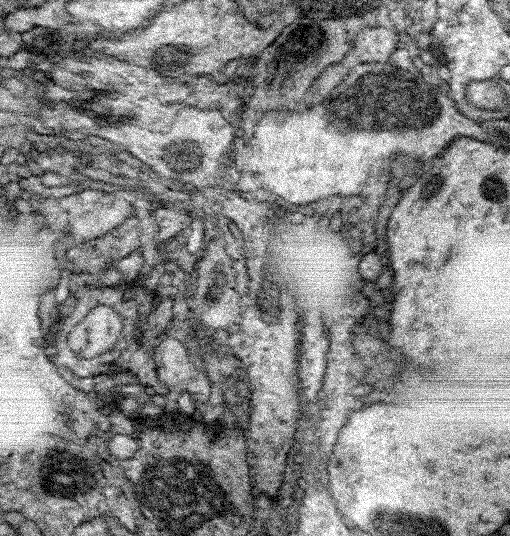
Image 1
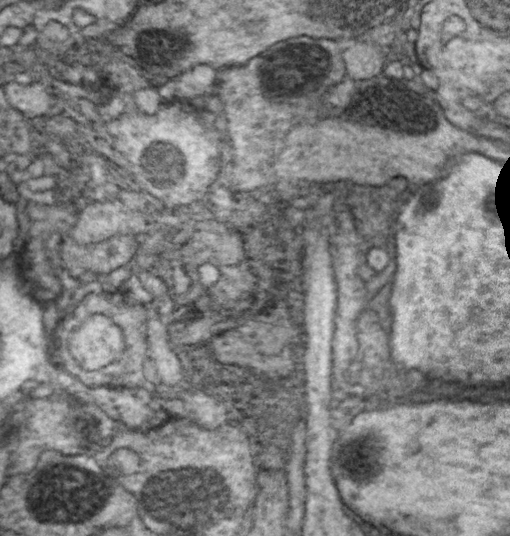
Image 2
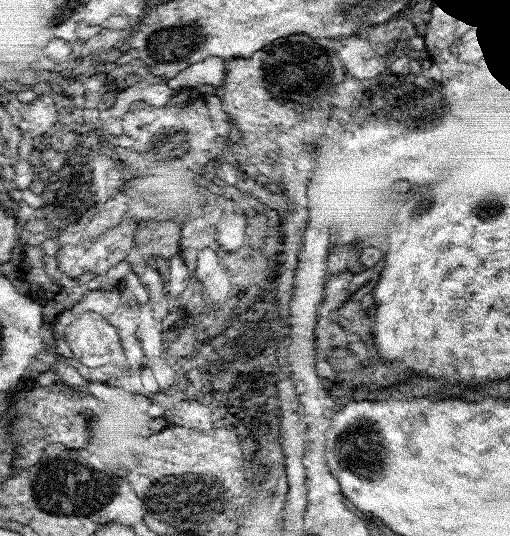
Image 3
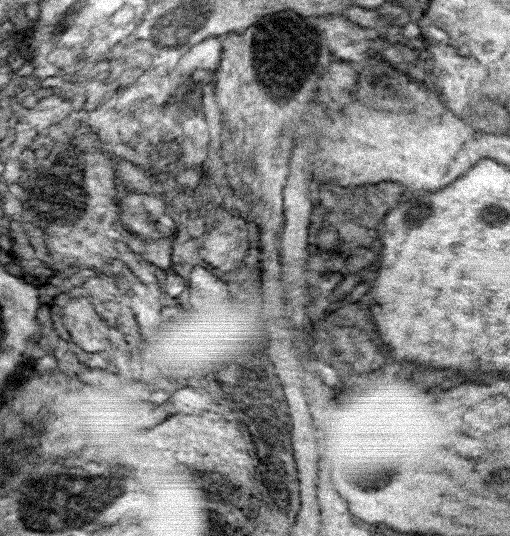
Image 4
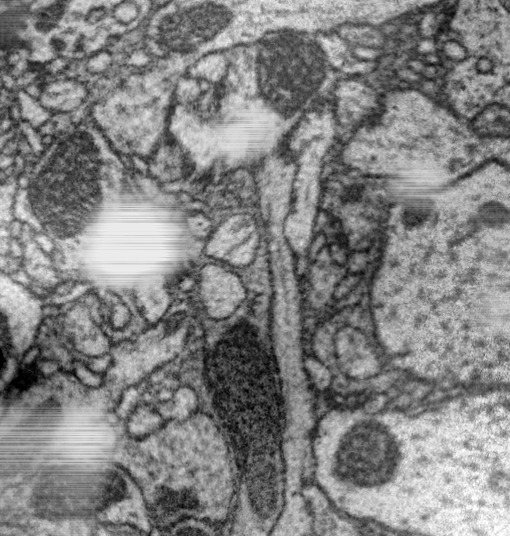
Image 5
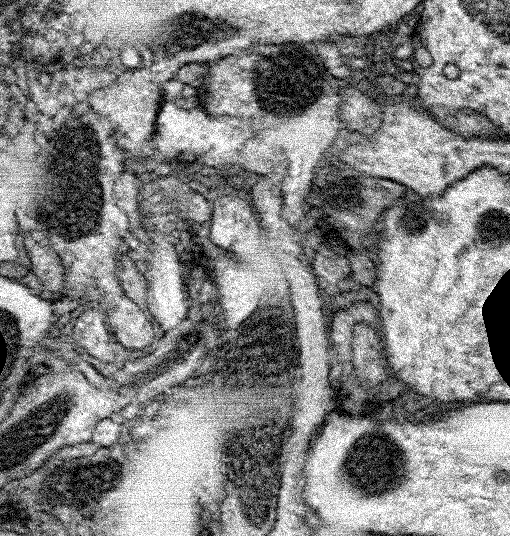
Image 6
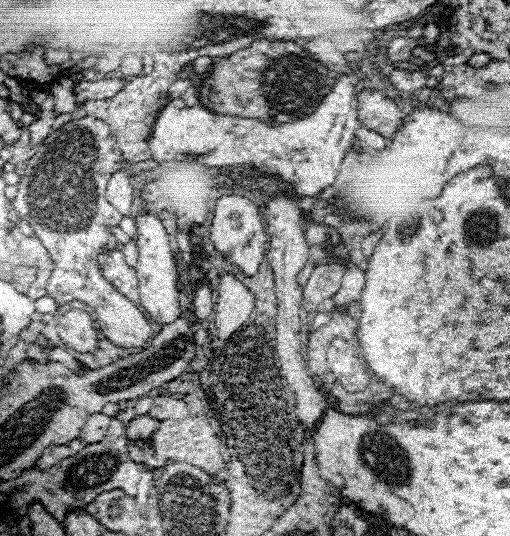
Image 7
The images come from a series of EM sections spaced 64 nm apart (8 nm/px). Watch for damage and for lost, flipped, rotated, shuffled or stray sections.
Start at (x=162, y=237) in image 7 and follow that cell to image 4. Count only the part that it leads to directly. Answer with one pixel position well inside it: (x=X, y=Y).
(x=147, y=309)

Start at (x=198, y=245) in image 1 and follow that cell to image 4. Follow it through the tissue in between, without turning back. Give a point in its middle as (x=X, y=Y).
(x=175, y=286)

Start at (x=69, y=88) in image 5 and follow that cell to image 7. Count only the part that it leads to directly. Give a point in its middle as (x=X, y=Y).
(x=104, y=89)

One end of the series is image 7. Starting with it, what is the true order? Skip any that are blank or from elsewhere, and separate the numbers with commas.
7, 6, 5, 4, 3, 2, 1

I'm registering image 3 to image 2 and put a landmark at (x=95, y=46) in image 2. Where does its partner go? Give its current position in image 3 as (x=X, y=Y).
(x=100, y=56)

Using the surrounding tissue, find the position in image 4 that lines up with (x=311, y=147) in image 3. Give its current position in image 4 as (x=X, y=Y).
(x=289, y=137)

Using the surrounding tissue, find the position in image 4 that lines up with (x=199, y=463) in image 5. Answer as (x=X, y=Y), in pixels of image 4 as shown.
(x=208, y=449)

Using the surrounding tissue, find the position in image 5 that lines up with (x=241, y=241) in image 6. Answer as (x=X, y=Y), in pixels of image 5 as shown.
(x=236, y=254)

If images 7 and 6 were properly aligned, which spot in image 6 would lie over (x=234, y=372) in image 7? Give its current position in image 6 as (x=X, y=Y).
(x=243, y=368)

